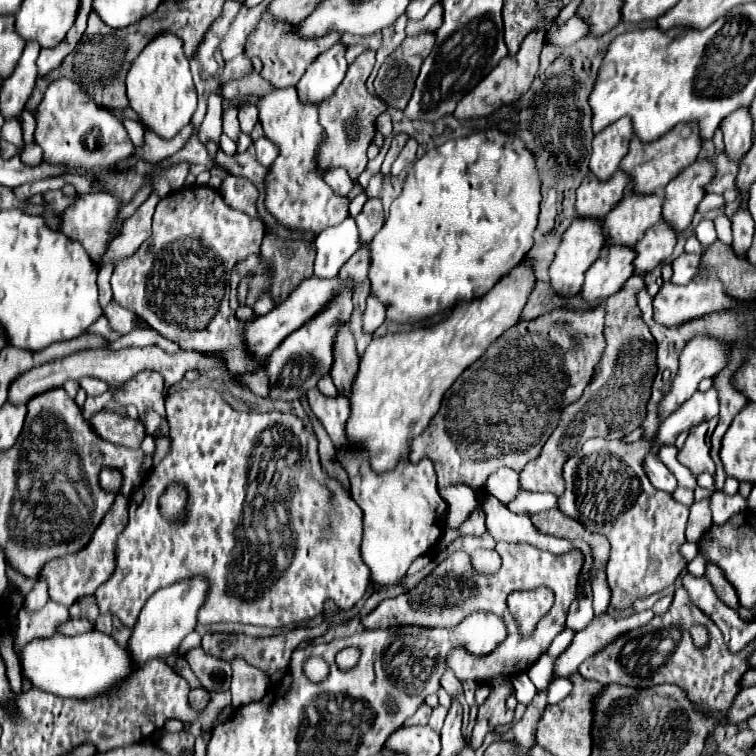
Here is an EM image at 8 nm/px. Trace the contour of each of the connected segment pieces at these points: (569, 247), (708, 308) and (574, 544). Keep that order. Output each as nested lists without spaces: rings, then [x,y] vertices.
[[[575,218],[571,228],[567,228],[561,246],[557,250],[557,256],[549,268],[549,276],[551,276],[551,284],[553,290],[561,296],[573,296],[581,290],[583,286],[583,276],[587,272],[587,268],[599,258],[601,250],[607,244],[607,236],[603,232],[603,220],[597,218]]]
[[[699,264],[695,278],[687,286],[675,286],[669,282],[665,282],[661,286],[659,294],[653,300],[653,310],[655,310],[653,318],[655,318],[655,322],[659,322],[663,326],[681,326],[689,320],[697,320],[707,314],[713,314],[719,310],[729,310],[729,308],[735,308],[735,302],[727,294],[723,282],[715,276],[715,272],[711,268]]]
[[[487,496],[485,498],[485,502],[483,502],[483,510],[485,510],[485,514],[487,514],[487,530],[489,530],[489,534],[497,540],[497,542],[501,542],[501,540],[505,540],[505,542],[527,542],[527,544],[531,544],[531,546],[535,546],[535,548],[539,548],[539,550],[549,550],[549,552],[553,552],[553,554],[565,554],[565,552],[569,552],[569,550],[581,550],[584,554],[584,571],[581,571],[577,583],[577,598],[584,597],[584,585],[587,580],[590,578],[589,571],[593,566],[593,554],[591,554],[591,550],[589,550],[589,544],[585,542],[585,540],[563,540],[563,538],[555,538],[555,536],[549,536],[549,534],[543,534],[543,532],[539,532],[535,526],[533,526],[533,522],[531,522],[531,514],[515,514],[515,512],[511,512],[511,510],[503,510],[503,506],[499,504],[499,500],[495,500],[493,496]]]

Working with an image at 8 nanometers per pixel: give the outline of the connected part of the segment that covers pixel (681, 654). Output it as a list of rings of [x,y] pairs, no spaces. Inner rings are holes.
[[[685,588],[675,590],[673,604],[663,616],[655,616],[649,624],[621,634],[607,648],[593,654],[579,666],[581,676],[597,680],[601,684],[619,684],[631,688],[653,688],[659,684],[675,684],[687,692],[687,698],[691,700],[695,712],[713,720],[727,718],[729,708],[741,690],[739,688],[741,678],[749,670],[753,670],[753,666],[747,662],[745,654],[733,656],[725,648],[721,630],[707,614],[703,614],[689,600]],[[693,624],[703,624],[709,628],[711,634],[709,648],[701,650],[693,646],[693,640],[689,636],[689,628]]]

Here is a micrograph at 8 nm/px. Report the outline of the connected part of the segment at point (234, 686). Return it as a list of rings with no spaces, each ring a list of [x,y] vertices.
[[[243,658],[231,660],[233,668],[233,682],[231,682],[231,704],[237,708],[239,704],[247,704],[251,698],[261,698],[265,694],[265,688],[269,686],[269,678],[265,672],[257,672],[251,664],[247,664]]]

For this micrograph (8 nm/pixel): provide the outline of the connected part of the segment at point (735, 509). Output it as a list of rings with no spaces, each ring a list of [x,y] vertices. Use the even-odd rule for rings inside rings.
[[[715,490],[711,494],[711,510],[713,510],[713,524],[725,524],[731,516],[743,512],[747,508],[747,498],[743,498],[741,494],[735,496],[727,496],[721,490]]]

